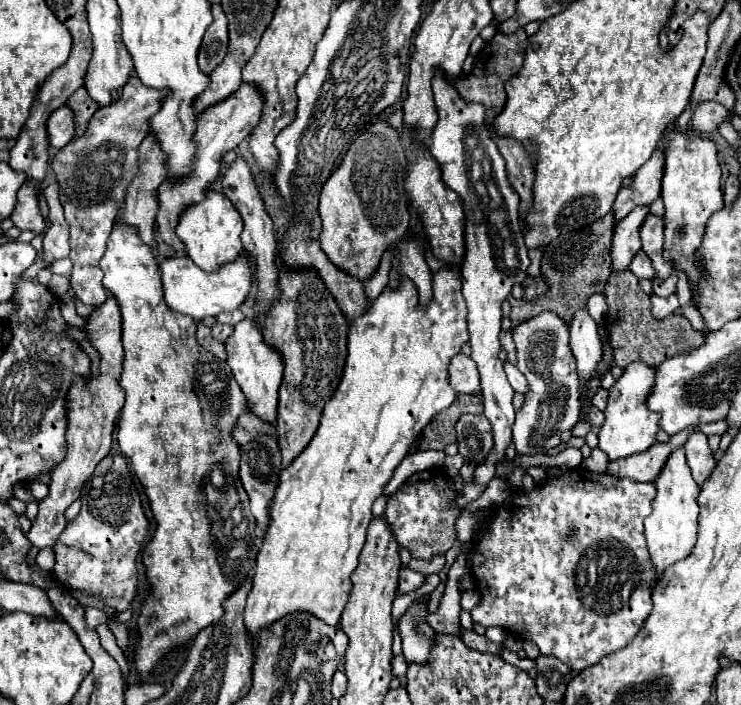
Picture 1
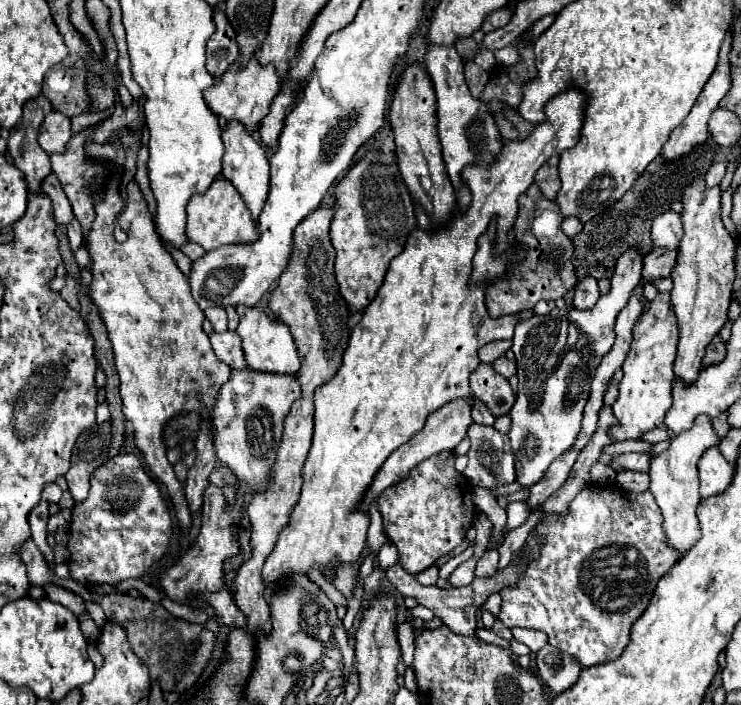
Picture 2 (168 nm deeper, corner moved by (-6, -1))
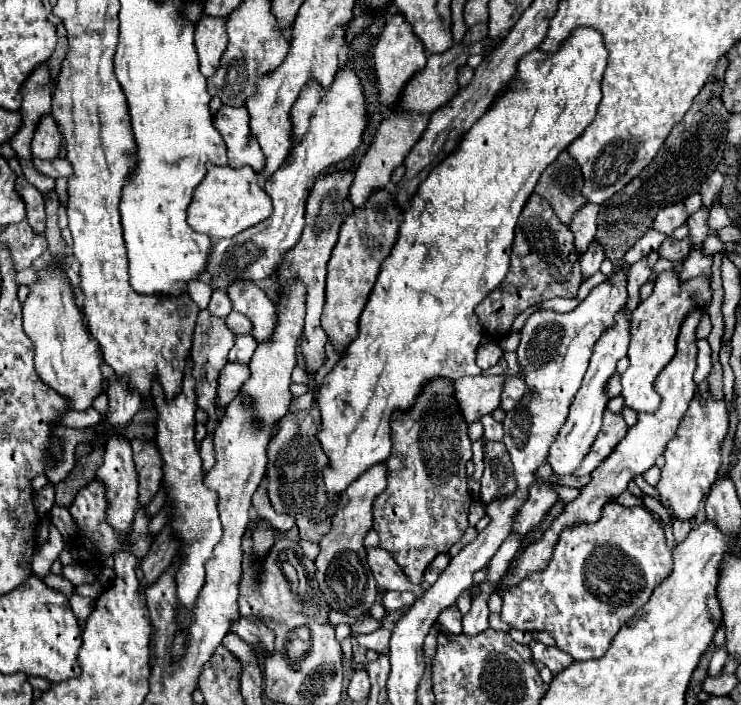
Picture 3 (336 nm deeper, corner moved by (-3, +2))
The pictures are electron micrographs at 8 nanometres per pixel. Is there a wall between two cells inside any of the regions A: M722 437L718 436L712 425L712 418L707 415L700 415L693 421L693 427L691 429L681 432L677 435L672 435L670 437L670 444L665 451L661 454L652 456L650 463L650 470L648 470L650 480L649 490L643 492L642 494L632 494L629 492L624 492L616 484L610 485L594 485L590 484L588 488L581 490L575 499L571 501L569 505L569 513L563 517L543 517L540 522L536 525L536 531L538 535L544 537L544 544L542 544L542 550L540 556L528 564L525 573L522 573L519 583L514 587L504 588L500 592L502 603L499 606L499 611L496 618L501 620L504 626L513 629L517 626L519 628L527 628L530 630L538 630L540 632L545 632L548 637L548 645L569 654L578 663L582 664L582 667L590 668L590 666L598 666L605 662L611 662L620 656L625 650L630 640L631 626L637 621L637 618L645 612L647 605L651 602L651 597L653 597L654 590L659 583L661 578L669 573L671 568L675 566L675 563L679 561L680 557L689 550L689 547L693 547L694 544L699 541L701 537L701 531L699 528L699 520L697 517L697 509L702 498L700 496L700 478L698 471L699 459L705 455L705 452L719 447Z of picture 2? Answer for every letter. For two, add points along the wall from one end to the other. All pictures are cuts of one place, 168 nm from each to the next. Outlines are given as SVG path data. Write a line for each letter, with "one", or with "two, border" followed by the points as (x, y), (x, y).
A: two, border (648, 490), (662, 515), (663, 530), (667, 541), (681, 555)

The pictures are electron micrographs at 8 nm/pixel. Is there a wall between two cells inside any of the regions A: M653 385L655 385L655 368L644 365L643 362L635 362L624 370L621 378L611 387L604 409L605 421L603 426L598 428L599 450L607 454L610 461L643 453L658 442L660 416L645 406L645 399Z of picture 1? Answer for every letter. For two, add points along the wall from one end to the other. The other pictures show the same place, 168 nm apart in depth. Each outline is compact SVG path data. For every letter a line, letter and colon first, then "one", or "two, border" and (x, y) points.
A: one

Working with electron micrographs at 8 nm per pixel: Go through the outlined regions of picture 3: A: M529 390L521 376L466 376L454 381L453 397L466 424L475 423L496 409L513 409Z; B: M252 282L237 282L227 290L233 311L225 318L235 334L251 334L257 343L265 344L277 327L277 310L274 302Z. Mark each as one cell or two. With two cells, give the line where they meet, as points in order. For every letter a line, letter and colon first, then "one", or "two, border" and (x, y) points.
A: two, border (506, 375), (502, 383), (499, 408)
B: two, border (233, 310), (238, 310), (251, 323), (251, 333)

